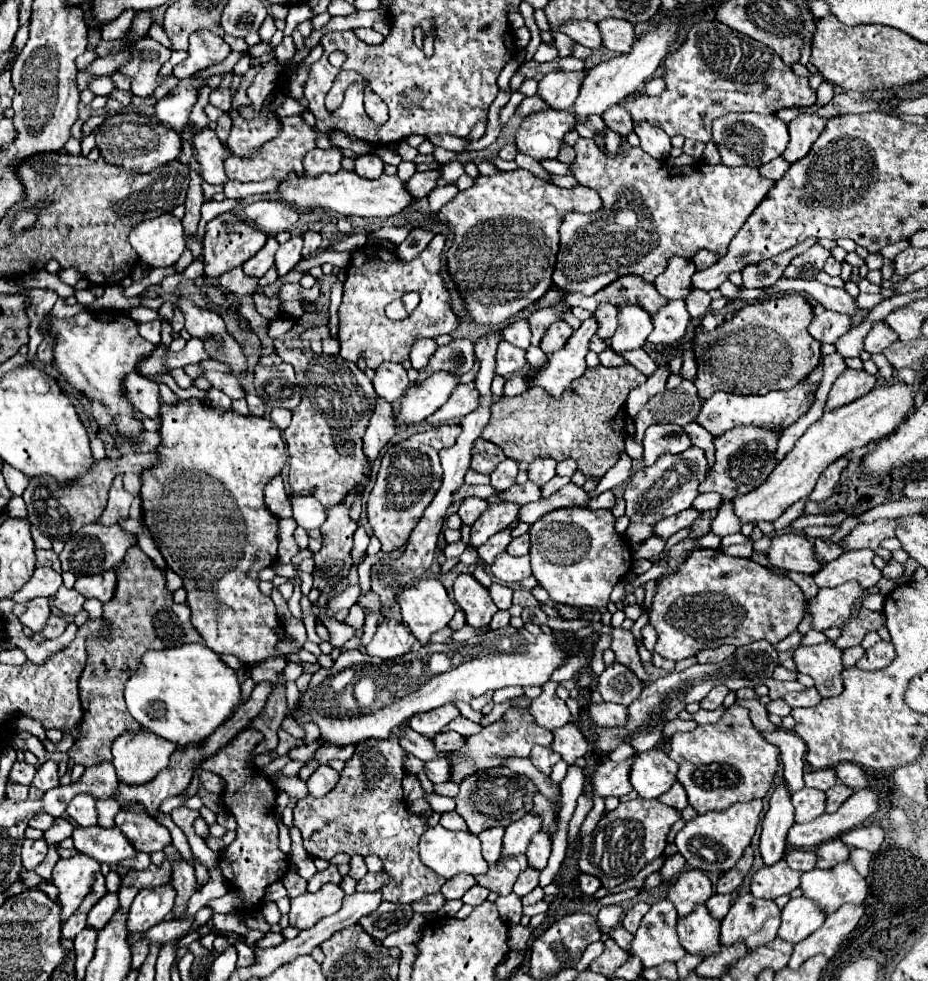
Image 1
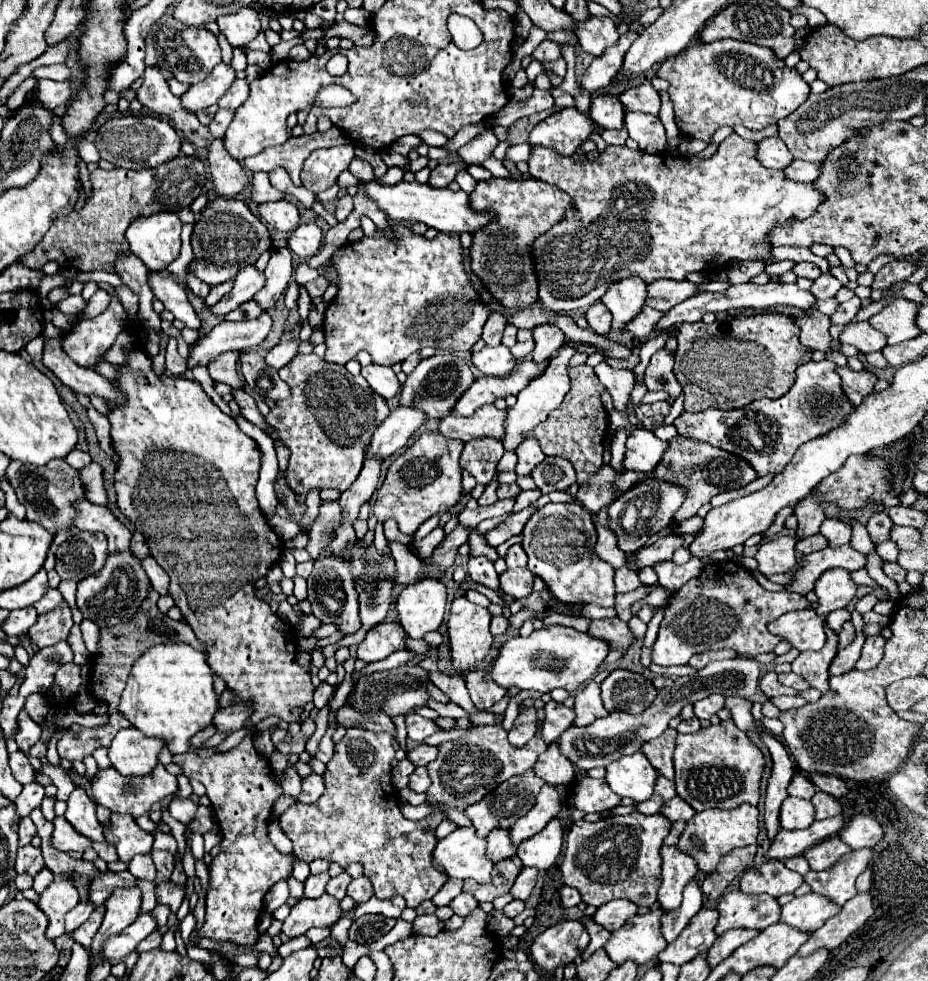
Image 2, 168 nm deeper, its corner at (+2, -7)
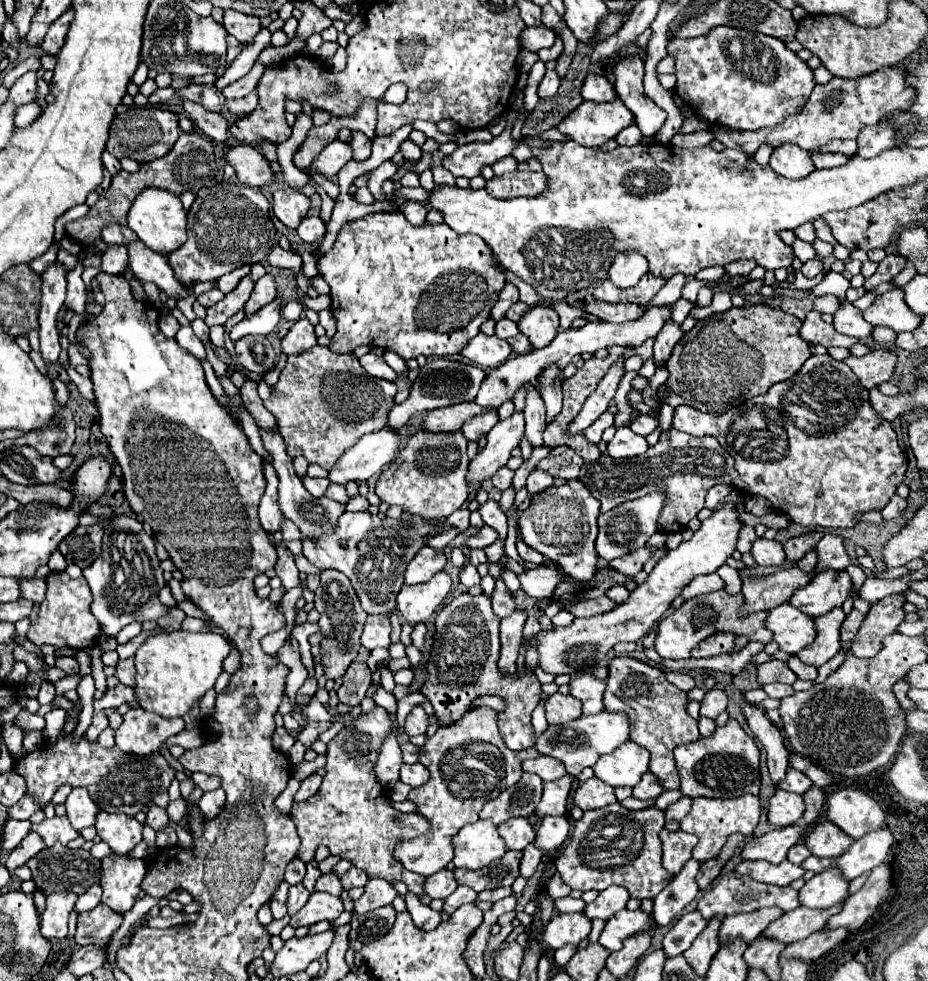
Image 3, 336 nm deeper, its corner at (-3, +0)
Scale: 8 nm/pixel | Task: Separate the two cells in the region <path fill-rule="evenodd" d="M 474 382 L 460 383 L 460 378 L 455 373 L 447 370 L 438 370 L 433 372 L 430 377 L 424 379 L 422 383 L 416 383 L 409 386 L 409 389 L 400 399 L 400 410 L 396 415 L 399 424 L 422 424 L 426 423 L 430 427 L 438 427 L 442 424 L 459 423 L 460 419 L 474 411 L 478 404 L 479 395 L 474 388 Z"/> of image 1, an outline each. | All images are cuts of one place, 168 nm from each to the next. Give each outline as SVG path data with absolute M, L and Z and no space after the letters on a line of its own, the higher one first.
M447 370L433 372L422 383L415 382L400 399L396 420L407 426L413 423L422 424L425 418L433 415L450 399L459 382L459 376Z
M459 382L459 386L451 393L450 399L433 415L425 418L423 423L432 428L442 424L459 423L460 419L474 411L478 404L479 395L474 387L474 382L466 383L466 385Z

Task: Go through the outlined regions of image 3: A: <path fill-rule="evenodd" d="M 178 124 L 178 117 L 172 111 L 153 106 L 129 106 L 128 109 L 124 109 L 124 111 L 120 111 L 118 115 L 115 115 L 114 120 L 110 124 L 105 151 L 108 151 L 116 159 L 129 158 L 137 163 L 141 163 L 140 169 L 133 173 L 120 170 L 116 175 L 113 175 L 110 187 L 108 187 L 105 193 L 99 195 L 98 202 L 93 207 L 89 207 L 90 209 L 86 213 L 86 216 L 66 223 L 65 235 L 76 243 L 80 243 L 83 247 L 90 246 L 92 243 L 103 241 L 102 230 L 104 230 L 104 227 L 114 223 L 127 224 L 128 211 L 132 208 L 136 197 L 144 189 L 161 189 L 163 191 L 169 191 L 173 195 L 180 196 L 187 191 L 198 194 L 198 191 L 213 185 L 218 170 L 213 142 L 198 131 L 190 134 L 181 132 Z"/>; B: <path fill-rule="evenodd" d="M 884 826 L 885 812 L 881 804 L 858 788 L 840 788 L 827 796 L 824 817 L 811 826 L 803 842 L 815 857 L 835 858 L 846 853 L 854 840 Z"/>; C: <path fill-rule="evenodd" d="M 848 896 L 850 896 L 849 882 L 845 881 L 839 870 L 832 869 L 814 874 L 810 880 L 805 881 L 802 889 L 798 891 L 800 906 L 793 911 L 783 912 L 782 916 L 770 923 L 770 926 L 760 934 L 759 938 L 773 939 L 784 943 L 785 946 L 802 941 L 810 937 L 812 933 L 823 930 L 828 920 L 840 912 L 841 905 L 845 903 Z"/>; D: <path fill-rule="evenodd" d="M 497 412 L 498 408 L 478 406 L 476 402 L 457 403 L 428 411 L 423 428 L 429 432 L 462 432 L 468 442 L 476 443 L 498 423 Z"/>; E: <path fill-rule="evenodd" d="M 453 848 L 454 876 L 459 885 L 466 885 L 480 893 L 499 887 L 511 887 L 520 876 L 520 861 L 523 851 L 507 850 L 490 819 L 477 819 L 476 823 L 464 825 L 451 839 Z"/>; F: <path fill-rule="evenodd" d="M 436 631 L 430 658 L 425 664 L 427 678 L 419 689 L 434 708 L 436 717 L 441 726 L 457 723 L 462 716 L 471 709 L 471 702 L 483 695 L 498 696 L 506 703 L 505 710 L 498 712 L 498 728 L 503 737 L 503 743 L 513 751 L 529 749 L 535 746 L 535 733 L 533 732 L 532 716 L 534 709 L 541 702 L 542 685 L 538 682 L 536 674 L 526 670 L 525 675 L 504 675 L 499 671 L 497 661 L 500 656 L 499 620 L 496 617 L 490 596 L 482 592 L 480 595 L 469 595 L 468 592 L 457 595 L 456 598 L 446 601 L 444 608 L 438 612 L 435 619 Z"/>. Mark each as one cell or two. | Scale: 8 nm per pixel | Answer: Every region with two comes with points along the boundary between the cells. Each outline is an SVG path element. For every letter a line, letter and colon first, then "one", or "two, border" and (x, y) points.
A: two, border (181, 132), (167, 153), (141, 164)
B: two, border (824, 817), (839, 827), (854, 839)
C: two, border (800, 906), (803, 905), (810, 908), (840, 906)
D: two, border (496, 413), (487, 411), (469, 418), (461, 426), (461, 431)
E: two, border (506, 849), (499, 859), (490, 862), (486, 866), (478, 867), (475, 870), (455, 868)
F: one

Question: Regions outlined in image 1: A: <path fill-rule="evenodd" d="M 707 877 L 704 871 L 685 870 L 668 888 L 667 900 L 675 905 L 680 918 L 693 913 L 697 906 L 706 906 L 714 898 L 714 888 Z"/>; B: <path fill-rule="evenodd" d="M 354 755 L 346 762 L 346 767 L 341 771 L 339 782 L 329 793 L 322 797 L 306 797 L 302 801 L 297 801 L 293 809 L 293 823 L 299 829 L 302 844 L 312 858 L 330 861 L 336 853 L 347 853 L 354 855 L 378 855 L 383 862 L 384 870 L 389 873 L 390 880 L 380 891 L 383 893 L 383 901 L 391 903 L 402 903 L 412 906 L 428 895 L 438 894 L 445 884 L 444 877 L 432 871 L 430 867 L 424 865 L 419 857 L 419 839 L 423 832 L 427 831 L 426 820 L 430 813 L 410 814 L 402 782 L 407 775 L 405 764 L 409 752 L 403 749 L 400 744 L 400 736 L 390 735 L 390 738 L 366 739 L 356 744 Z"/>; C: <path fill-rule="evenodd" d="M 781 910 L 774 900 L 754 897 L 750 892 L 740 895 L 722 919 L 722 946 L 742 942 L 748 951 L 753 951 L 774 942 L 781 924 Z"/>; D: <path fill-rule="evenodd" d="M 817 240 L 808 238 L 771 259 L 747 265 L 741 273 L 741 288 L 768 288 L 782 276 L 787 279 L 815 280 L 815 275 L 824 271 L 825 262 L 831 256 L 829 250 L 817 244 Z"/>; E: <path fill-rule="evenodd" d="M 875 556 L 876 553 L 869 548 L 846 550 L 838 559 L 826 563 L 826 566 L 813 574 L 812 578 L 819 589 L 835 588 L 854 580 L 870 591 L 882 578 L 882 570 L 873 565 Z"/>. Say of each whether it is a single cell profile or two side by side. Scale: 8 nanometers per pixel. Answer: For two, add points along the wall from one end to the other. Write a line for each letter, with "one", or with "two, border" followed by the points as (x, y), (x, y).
A: one
B: one
C: one
D: two, border (816, 244), (800, 252), (782, 271), (782, 275)
E: one

